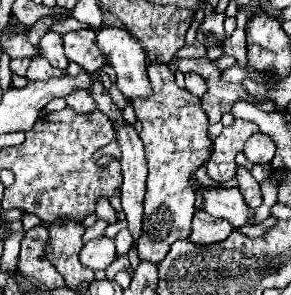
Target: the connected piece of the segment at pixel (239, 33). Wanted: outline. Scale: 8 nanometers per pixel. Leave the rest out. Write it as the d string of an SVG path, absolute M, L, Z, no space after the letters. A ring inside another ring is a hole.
M237 28L233 32L233 36L229 36L225 40L225 46L223 46L225 54L231 54L231 56L235 56L239 60L241 68L247 66L247 50L245 48L247 48L247 44L245 44L245 30L243 28Z

